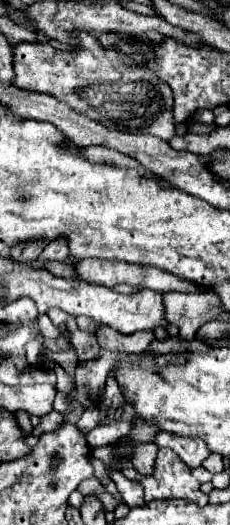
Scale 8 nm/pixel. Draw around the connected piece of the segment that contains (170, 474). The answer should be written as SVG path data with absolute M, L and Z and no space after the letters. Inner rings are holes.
M159 449L153 475L143 477L129 463L123 469L123 475L143 485L145 501L187 499L199 507L205 507L209 501L209 497L199 491L199 481L191 475L191 469L171 449Z

